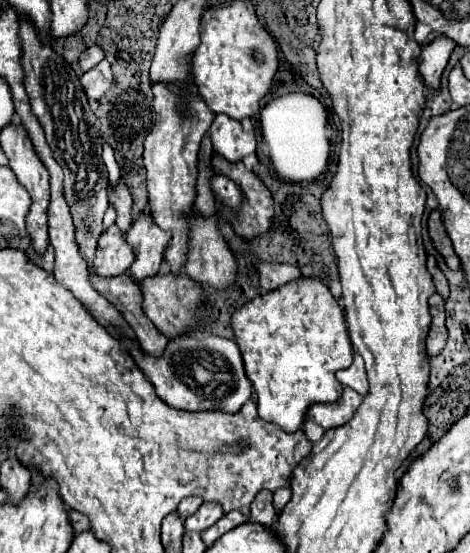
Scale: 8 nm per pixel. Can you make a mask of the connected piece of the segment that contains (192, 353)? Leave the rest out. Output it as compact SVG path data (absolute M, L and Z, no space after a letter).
M187 335L171 341L163 357L151 357L143 353L135 343L127 341L127 349L145 373L145 377L153 383L157 395L175 409L185 411L225 411L235 413L243 403L251 397L251 381L247 381L247 373L243 371L241 351L235 341L223 339L217 335Z

